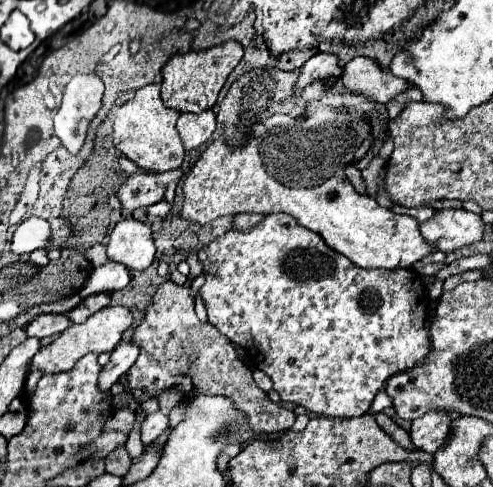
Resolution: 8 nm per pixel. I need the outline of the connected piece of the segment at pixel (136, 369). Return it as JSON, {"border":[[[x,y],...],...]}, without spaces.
{"border":[[[170,280],[164,282],[154,294],[152,304],[146,310],[144,324],[136,328],[132,342],[140,346],[140,356],[126,374],[130,388],[148,390],[156,396],[170,386],[180,388],[186,398],[196,394],[228,396],[234,400],[234,404],[238,404],[238,410],[248,414],[250,428],[256,430],[258,436],[292,428],[296,414],[272,402],[268,394],[254,384],[252,372],[236,356],[232,342],[228,342],[228,338],[212,324],[198,320],[188,286],[178,286]]]}

